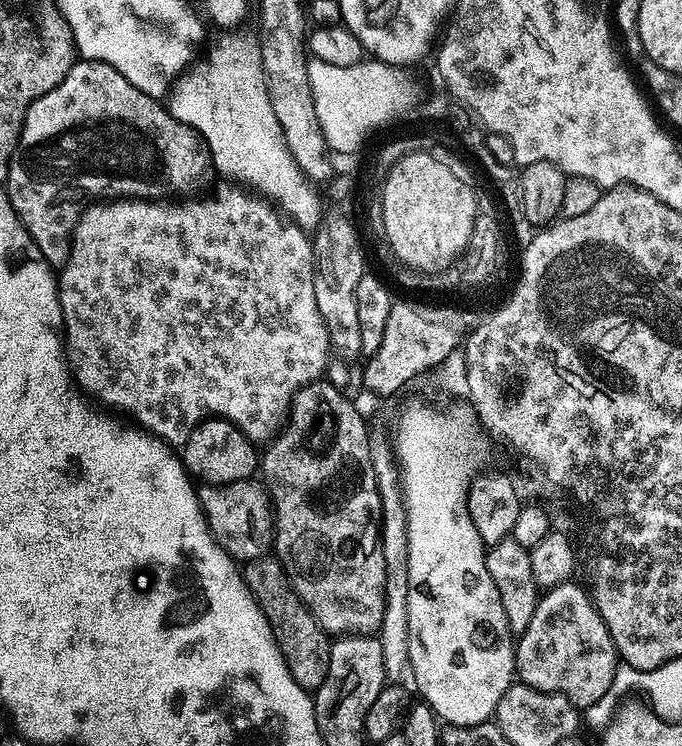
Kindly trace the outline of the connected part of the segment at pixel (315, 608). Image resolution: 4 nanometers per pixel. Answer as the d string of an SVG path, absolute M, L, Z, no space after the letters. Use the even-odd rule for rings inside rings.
M321 378L304 384L292 395L292 404L288 407L287 423L280 428L271 440L267 441L262 459L258 464L258 472L267 491L272 505L274 517L274 555L288 575L292 589L300 595L302 602L314 614L325 632L329 634L376 634L380 631L382 614L384 613L384 583L386 582L386 566L382 558L380 545L380 491L376 485L374 466L370 462L370 442L368 441L369 421L364 421L364 416L351 404L349 397L339 388Z

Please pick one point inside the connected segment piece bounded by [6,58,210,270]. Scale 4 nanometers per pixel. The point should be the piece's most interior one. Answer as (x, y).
(95, 134)

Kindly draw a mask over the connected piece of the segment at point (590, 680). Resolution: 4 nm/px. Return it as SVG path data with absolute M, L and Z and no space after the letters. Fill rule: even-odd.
M576 582L559 584L541 595L530 626L515 641L515 675L539 692L557 692L578 710L592 708L612 688L618 657L616 647L592 597Z

